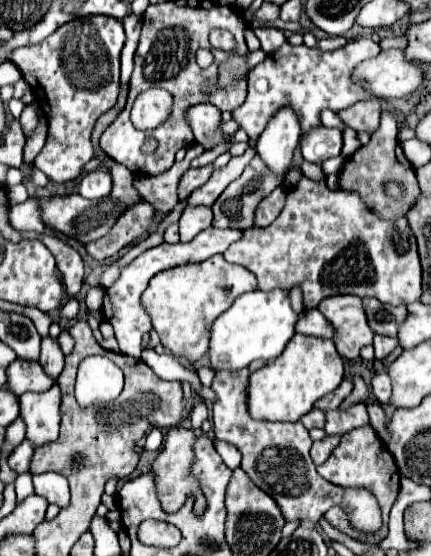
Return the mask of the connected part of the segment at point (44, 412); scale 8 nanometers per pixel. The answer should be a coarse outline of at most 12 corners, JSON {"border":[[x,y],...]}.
{"border":[[58,384],[20,396],[26,438],[34,446],[58,438]]}

